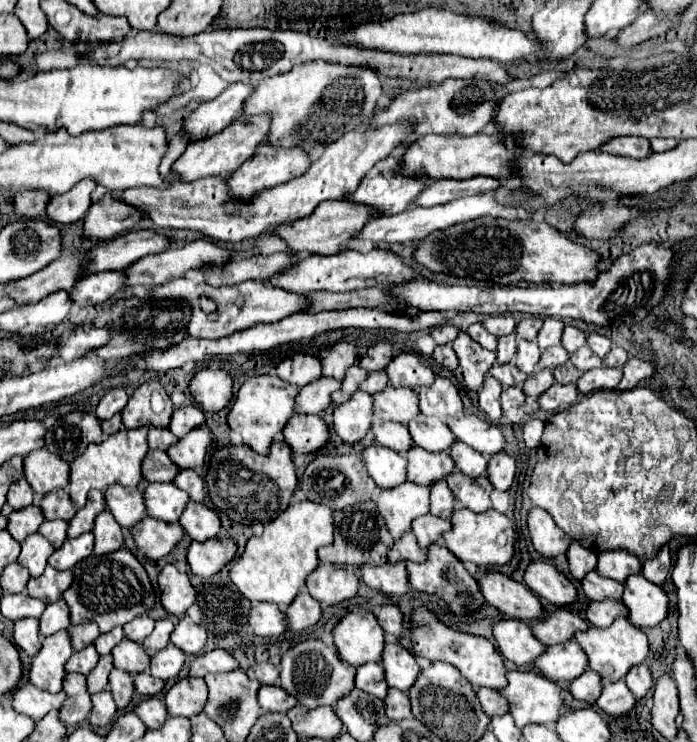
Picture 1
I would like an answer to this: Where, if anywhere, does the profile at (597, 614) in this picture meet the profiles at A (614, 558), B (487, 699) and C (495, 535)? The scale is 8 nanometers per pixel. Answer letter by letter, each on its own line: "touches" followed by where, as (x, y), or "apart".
A: apart
B: apart
C: apart

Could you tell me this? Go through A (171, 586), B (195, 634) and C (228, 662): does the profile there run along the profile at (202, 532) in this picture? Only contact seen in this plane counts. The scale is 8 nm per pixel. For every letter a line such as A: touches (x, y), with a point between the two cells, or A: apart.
A: apart
B: apart
C: apart

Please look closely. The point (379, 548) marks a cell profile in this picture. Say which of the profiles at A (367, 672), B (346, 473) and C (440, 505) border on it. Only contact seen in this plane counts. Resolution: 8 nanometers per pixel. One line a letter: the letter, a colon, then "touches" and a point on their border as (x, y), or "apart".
A: apart
B: touches (351, 505)
C: apart

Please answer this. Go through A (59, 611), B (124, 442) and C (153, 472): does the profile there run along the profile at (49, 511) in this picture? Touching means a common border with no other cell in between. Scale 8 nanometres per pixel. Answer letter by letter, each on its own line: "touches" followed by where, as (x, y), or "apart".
A: apart
B: touches (71, 499)
C: apart

